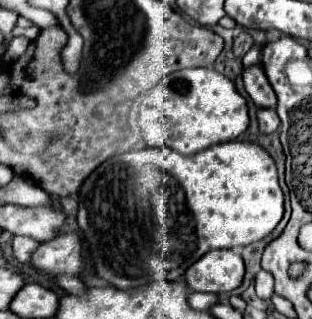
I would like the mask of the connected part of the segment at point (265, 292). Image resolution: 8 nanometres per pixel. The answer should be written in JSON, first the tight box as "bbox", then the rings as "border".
{"bbox":[255,270,273,300],"border":[[[261,270],[255,278],[255,290],[257,290],[257,296],[263,298],[263,300],[269,300],[273,296],[273,276],[265,270]]]}

